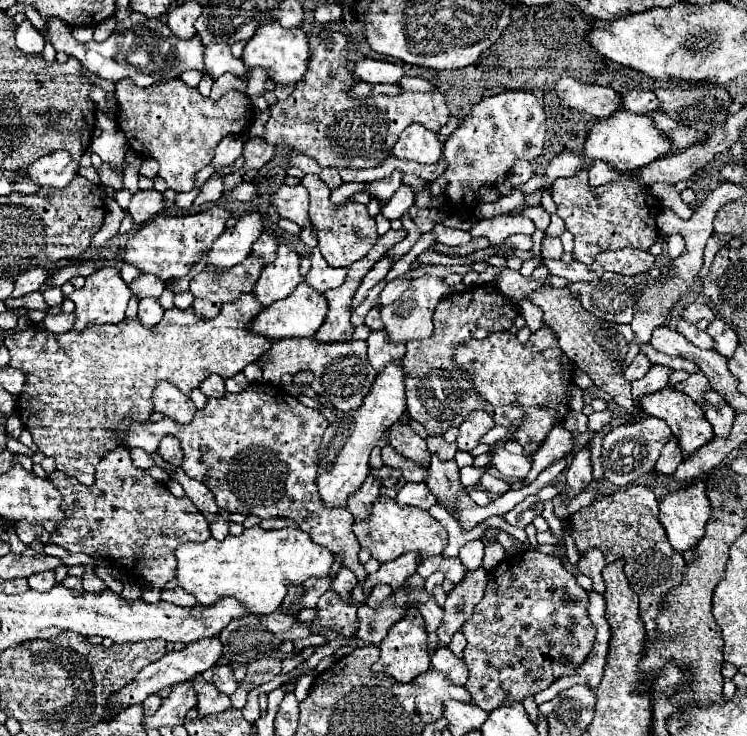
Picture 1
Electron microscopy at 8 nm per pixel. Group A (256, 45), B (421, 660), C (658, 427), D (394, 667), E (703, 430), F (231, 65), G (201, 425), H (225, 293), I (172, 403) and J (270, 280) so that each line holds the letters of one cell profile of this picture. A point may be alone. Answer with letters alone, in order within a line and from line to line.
A
B D
C
E
F
G
H
I
J

